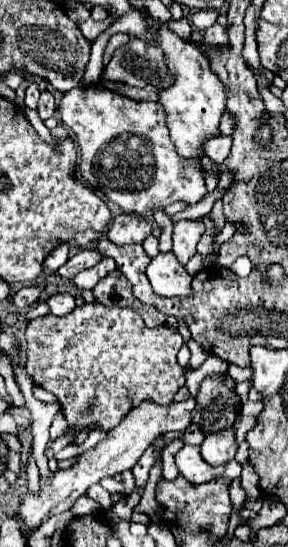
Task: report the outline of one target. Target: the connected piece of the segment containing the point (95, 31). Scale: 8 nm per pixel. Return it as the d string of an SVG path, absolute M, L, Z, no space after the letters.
M107 16L104 22L94 22L92 18L88 18L88 20L84 20L84 22L78 22L78 28L82 30L82 34L88 42L94 42L100 32L104 32L104 30L110 27L112 20L113 18L111 16Z

